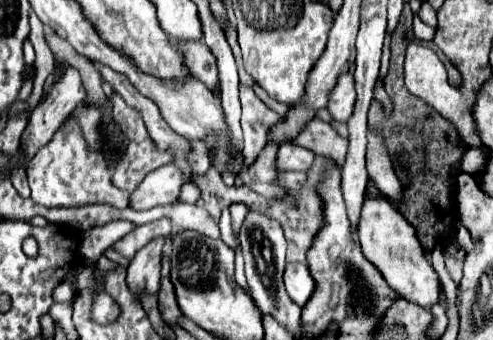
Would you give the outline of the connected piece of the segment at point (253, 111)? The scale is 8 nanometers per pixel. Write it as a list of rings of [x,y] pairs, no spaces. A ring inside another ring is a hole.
[[[239,85],[239,97],[241,97],[241,127],[245,135],[245,149],[243,149],[243,161],[245,165],[253,165],[257,159],[257,153],[265,147],[267,141],[267,129],[281,121],[281,115],[277,115],[273,109],[269,109],[251,87]]]

